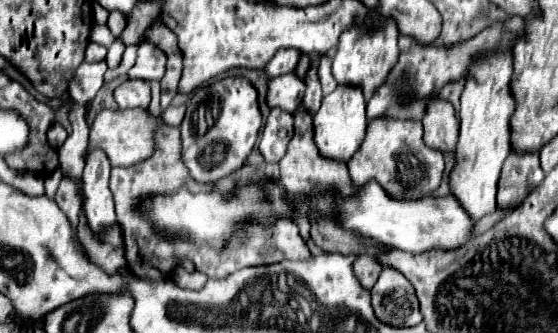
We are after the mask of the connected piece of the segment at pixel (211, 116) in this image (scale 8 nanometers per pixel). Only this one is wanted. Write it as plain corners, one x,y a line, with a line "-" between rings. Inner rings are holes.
224,77
192,91
186,117
180,125
182,161
198,183
214,183
238,171
250,155
262,129
262,111
256,87
244,77

